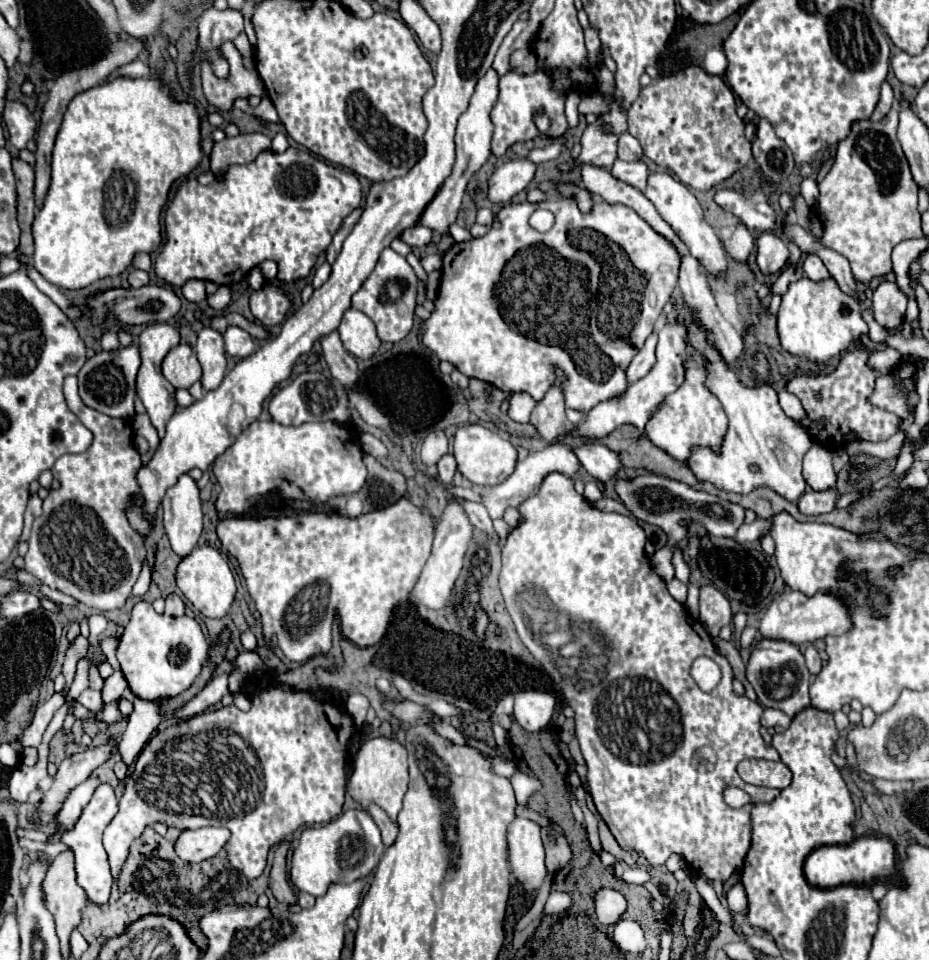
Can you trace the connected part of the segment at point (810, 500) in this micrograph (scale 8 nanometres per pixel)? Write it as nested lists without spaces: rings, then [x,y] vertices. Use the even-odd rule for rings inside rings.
[[[830,488],[830,490],[826,490],[826,492],[808,490],[808,492],[804,492],[804,496],[798,500],[798,508],[800,508],[800,512],[806,514],[806,516],[826,514],[826,512],[836,510],[838,497],[836,488]]]

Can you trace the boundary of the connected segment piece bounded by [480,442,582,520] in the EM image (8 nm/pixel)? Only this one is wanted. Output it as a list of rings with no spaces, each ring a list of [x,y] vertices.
[[[554,442],[554,444],[550,444],[548,448],[544,448],[544,450],[540,450],[540,452],[532,452],[532,454],[528,454],[524,460],[520,460],[520,462],[516,464],[514,474],[512,474],[506,482],[502,482],[502,484],[498,484],[498,486],[482,486],[480,498],[482,498],[482,504],[486,506],[490,518],[492,518],[492,520],[498,520],[498,518],[504,516],[504,512],[506,512],[508,508],[518,508],[524,500],[532,498],[532,496],[538,492],[538,488],[540,488],[542,480],[546,478],[546,474],[550,474],[550,472],[560,472],[560,474],[566,474],[566,476],[572,478],[580,468],[582,468],[582,464],[580,464],[578,456],[574,454],[574,446],[564,444],[564,442]]]

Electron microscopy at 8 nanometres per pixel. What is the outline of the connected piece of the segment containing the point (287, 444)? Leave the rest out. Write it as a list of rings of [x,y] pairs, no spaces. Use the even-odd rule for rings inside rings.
[[[274,420],[252,422],[236,438],[236,444],[214,460],[212,472],[222,486],[214,504],[216,512],[236,516],[252,512],[256,508],[252,498],[266,498],[268,494],[290,500],[308,500],[322,506],[328,504],[332,496],[358,492],[368,476],[360,438],[346,426],[336,422],[316,422],[288,428]]]

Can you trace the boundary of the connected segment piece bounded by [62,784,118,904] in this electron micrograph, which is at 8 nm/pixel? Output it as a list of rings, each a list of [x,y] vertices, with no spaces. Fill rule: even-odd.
[[[100,784],[98,790],[94,792],[92,800],[88,802],[88,806],[82,810],[80,820],[76,822],[74,830],[62,836],[62,840],[74,850],[78,884],[88,892],[88,900],[96,902],[96,904],[104,904],[104,900],[108,900],[108,896],[110,896],[112,874],[110,874],[108,854],[106,854],[106,850],[102,846],[102,832],[112,822],[116,812],[118,812],[118,796],[116,796],[114,788],[110,784]]]

